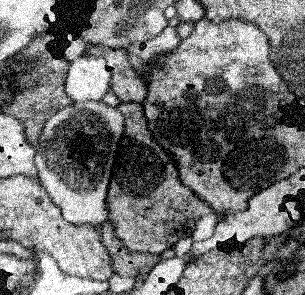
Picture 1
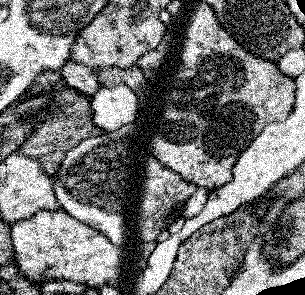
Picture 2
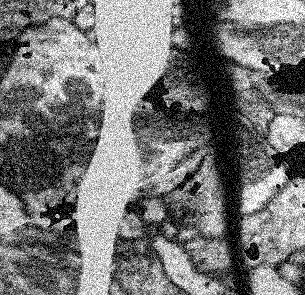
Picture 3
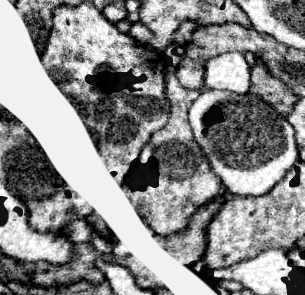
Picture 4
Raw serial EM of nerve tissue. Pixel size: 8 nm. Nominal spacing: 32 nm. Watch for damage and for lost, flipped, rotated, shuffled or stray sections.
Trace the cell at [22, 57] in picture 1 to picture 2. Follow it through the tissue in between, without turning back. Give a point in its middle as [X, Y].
[61, 128]

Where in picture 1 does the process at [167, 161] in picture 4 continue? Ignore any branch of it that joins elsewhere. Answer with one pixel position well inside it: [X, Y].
[151, 211]

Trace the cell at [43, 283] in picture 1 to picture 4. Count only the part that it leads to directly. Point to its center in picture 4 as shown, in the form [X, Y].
[270, 274]

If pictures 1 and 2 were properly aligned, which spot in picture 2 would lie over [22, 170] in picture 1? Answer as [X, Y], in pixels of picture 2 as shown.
[45, 205]

